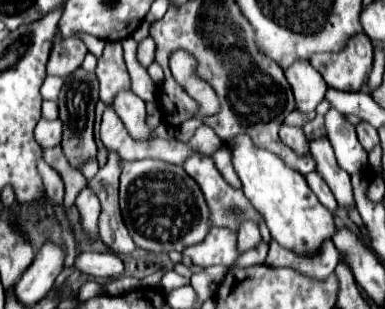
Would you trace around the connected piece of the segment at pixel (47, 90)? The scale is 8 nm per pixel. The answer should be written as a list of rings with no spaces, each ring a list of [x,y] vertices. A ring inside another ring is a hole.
[[[48,75],[48,77],[44,79],[44,83],[42,83],[42,89],[40,89],[42,99],[52,99],[52,101],[56,101],[60,87],[62,87],[62,79],[56,77],[56,75],[54,75],[54,77]]]

